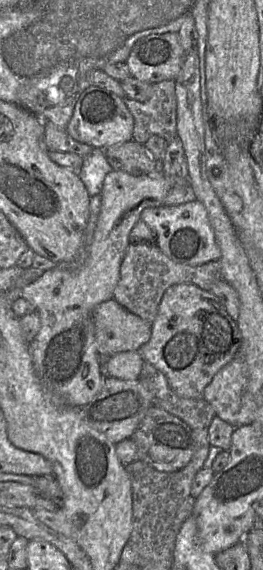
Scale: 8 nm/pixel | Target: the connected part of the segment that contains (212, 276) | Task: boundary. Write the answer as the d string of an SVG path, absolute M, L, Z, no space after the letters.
M154 242L130 243L121 263L119 281L112 299L152 324L162 296L170 286L192 283L203 290L211 291L221 279L219 266L214 264L214 261L197 266L185 265L171 260Z

